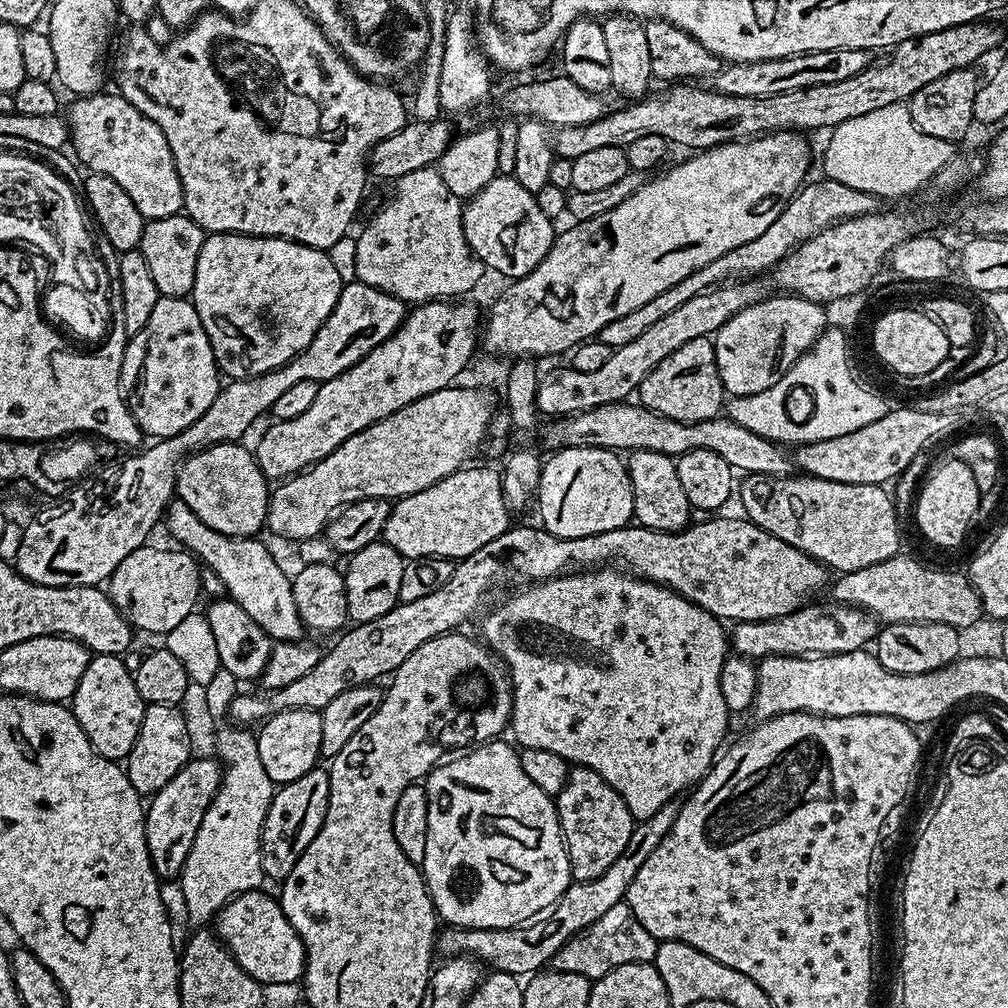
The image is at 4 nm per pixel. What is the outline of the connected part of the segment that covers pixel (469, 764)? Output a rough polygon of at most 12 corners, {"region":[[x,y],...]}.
{"region":[[507,739],[426,777],[422,871],[453,928],[573,883],[553,797]]}

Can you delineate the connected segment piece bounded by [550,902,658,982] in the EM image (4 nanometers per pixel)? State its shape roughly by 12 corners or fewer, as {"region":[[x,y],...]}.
{"region":[[627,902],[574,934],[550,968],[595,982],[653,963],[654,934]]}

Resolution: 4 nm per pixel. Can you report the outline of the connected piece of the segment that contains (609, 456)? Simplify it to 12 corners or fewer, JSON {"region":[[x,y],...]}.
{"region":[[561,447],[535,503],[558,538],[633,523],[627,463],[610,448]]}

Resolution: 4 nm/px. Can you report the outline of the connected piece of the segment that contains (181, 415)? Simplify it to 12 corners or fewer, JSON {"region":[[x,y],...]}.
{"region":[[161,296],[124,347],[145,437],[198,422],[222,376],[191,299]]}

